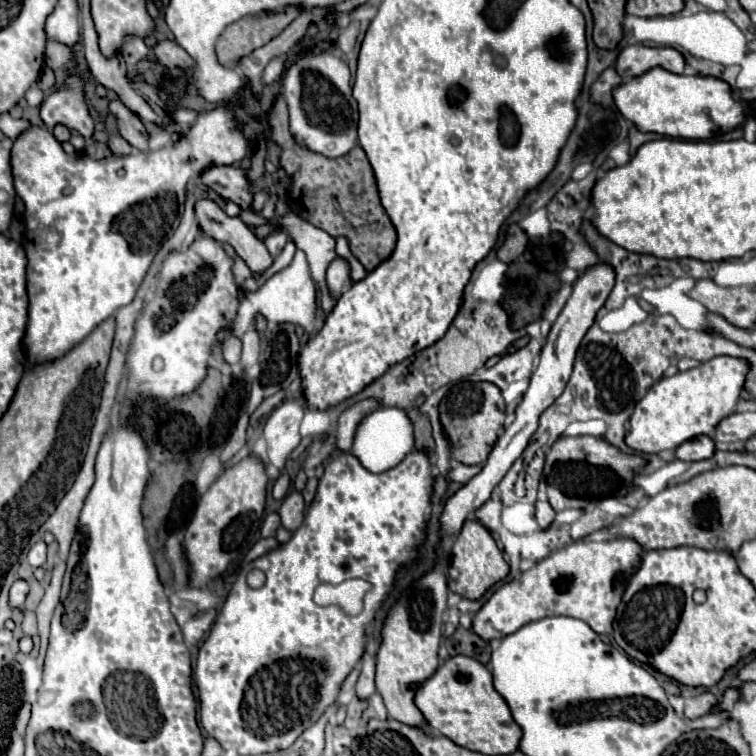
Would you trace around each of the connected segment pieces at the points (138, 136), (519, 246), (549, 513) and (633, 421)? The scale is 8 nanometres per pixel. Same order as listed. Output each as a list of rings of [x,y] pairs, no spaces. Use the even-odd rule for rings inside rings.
[[[120,99],[110,101],[110,111],[116,115],[118,133],[124,139],[140,151],[148,149],[148,135],[146,135],[146,129],[144,129],[144,123],[140,121],[140,117],[136,117],[136,113],[132,113]]]
[[[510,225],[510,227],[508,227],[506,241],[504,241],[504,245],[498,249],[498,259],[504,261],[504,263],[512,263],[518,255],[524,253],[526,245],[528,245],[526,233],[524,233],[518,225]]]
[[[548,501],[544,503],[536,503],[536,519],[538,519],[538,525],[540,529],[548,529],[548,525],[554,523],[554,509],[550,507]]]
[[[720,355],[700,367],[664,377],[650,387],[646,397],[636,405],[630,417],[630,431],[626,435],[626,445],[638,453],[660,453],[664,449],[676,449],[684,441],[710,435],[716,425],[734,413],[736,403],[742,399],[744,381],[748,375],[748,361]]]

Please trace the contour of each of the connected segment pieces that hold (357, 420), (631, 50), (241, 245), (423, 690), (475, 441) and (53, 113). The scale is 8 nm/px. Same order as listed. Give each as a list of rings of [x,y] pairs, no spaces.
[[[362,399],[358,403],[354,403],[352,407],[348,407],[340,417],[338,417],[338,428],[336,429],[336,446],[341,451],[350,451],[353,444],[356,427],[362,423],[362,419],[380,409],[380,401],[378,399]]]
[[[628,45],[622,49],[616,61],[616,71],[624,81],[630,81],[654,67],[664,67],[670,73],[684,73],[686,61],[674,47],[646,47]]]
[[[200,199],[196,203],[196,217],[200,221],[200,229],[216,241],[230,243],[254,275],[266,271],[272,265],[274,257],[268,253],[264,241],[258,237],[254,239],[254,233],[240,217],[228,217],[210,199]]]
[[[450,657],[426,683],[416,689],[414,701],[424,713],[428,725],[460,747],[484,755],[508,755],[518,749],[522,729],[512,719],[504,697],[492,687],[490,669],[472,657]]]
[[[460,381],[456,383],[440,403],[440,421],[452,441],[452,455],[456,461],[464,465],[482,465],[492,451],[498,435],[504,427],[506,405],[502,393],[492,383],[472,383]]]
[[[68,75],[64,87],[42,101],[40,117],[48,129],[56,123],[72,123],[72,129],[86,139],[92,139],[94,119],[90,117],[86,103],[84,79],[80,75]]]

